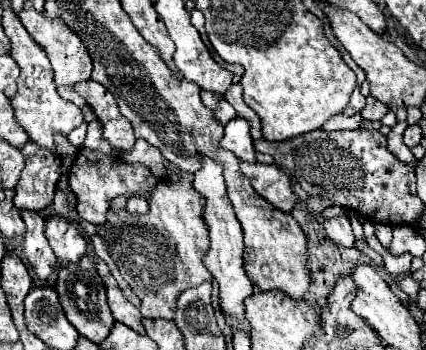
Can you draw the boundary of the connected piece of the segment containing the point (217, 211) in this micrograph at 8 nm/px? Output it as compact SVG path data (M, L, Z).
M202 157L202 169L194 175L194 189L198 193L202 193L202 197L206 199L204 221L208 227L210 247L204 253L204 265L212 273L214 281L218 281L218 285L220 285L220 307L224 311L224 321L230 329L240 329L244 333L250 333L250 323L248 323L246 311L244 311L244 299L254 293L254 287L252 287L252 283L246 277L246 271L242 267L242 263L244 263L242 261L242 251L244 251L242 229L240 229L238 219L234 215L232 203L226 195L222 167L218 167L216 161L208 161L206 157Z

